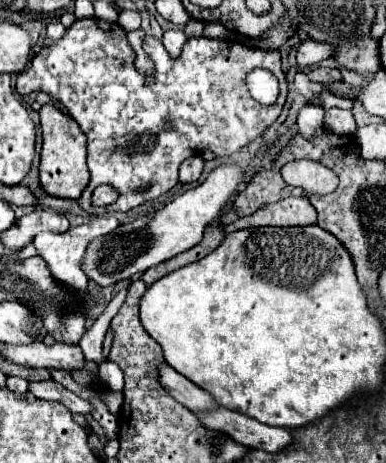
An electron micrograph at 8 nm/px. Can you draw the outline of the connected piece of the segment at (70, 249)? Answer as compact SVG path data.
M100 215L100 217L93 217L92 220L80 227L72 227L64 233L52 233L52 231L46 231L46 233L38 233L34 237L34 247L38 249L38 255L46 261L46 265L50 267L52 271L52 277L56 279L56 283L60 283L62 287L68 287L70 291L74 293L84 293L84 299L88 297L88 277L84 275L82 267L80 267L80 261L84 257L84 251L88 247L88 243L96 237L102 237L110 231L114 231L118 227L118 219L114 215Z

